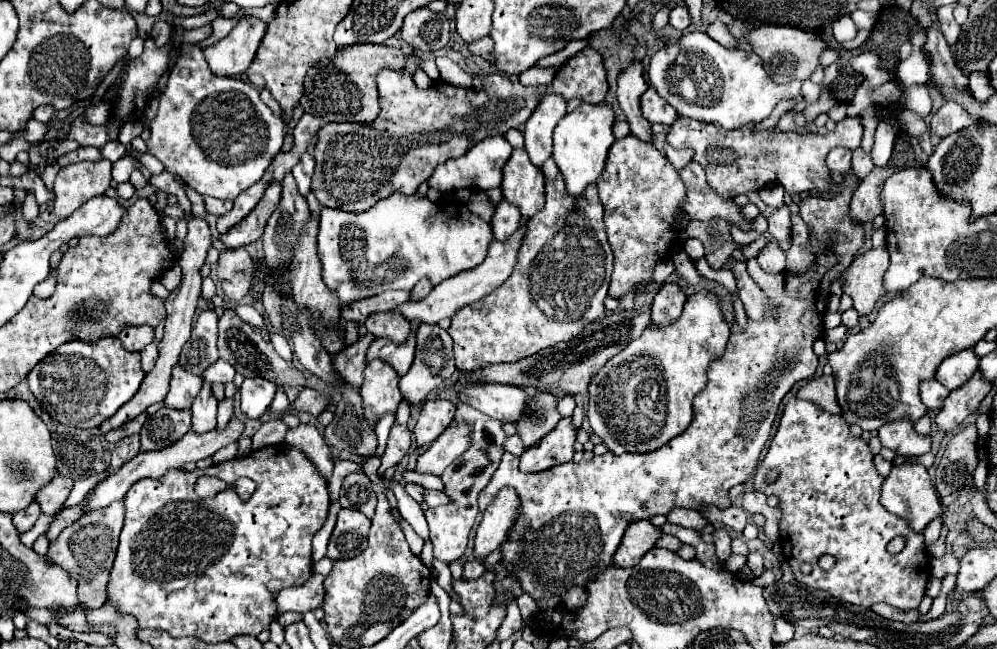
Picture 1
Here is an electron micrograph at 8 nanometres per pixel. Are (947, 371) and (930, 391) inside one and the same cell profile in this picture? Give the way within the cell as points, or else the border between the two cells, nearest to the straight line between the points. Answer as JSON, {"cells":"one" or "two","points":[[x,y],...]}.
{"cells":"two","points":[[935,378],[937,379],[937,381],[939,381],[939,383],[942,383],[950,392]]}

